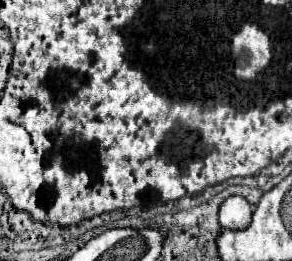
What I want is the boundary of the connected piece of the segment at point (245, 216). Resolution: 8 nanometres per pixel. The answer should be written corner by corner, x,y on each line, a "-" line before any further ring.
232,195
220,205
220,225
224,229
246,229
252,221
252,205
242,195

